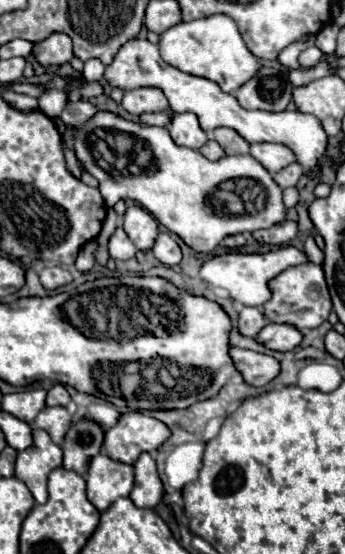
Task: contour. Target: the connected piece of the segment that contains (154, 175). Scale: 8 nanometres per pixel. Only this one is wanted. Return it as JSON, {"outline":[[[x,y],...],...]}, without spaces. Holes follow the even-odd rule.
{"outline":[[[99,110],[87,122],[73,126],[73,130],[75,156],[81,168],[99,180],[99,190],[107,206],[113,206],[119,198],[137,202],[195,252],[211,252],[231,234],[271,228],[285,220],[281,188],[249,154],[225,156],[211,162],[197,150],[177,146],[167,128],[143,126],[107,110]],[[147,148],[151,150],[149,164]],[[227,180],[243,180],[239,190],[239,208],[229,208],[227,192],[221,192],[223,182]]]}

